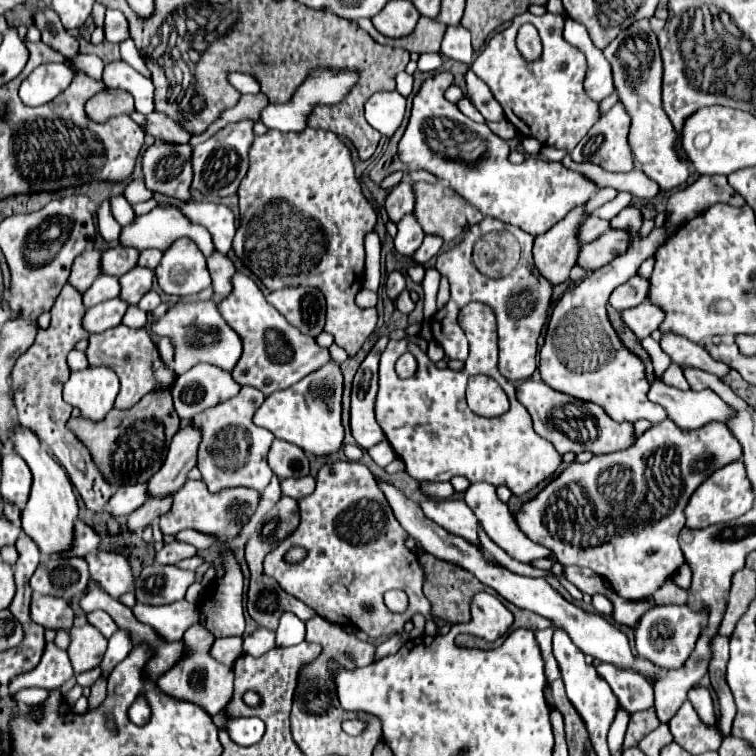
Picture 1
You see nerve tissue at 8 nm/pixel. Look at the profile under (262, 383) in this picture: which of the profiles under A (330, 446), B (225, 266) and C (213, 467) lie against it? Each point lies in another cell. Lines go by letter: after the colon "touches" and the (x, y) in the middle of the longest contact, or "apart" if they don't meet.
A: touches (299, 379)
B: touches (231, 291)
C: touches (255, 387)

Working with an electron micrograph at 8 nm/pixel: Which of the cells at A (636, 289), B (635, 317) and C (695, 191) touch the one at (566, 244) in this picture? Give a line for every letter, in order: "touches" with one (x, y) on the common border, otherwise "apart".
A: apart
B: apart
C: apart

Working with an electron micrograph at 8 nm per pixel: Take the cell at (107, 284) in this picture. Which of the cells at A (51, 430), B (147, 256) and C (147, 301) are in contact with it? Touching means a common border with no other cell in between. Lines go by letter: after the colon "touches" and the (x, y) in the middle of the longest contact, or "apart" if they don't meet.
A: touches (83, 302)
B: apart
C: apart

